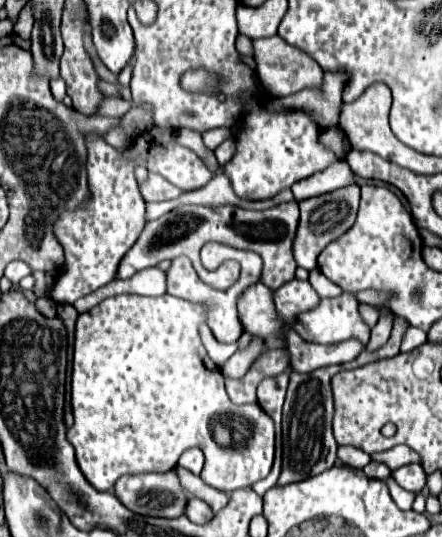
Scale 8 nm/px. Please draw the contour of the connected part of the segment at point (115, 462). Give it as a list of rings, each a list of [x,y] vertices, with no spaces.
[[[169,294],[159,298],[113,296],[77,318],[71,376],[75,422],[67,430],[67,440],[75,448],[77,464],[87,482],[97,490],[111,492],[123,474],[173,470],[179,454],[191,446],[201,448],[205,454],[203,482],[227,494],[253,486],[271,472],[275,454],[273,420],[253,404],[235,406],[229,400],[221,384],[221,372],[199,340],[199,320],[205,320],[199,306]]]

